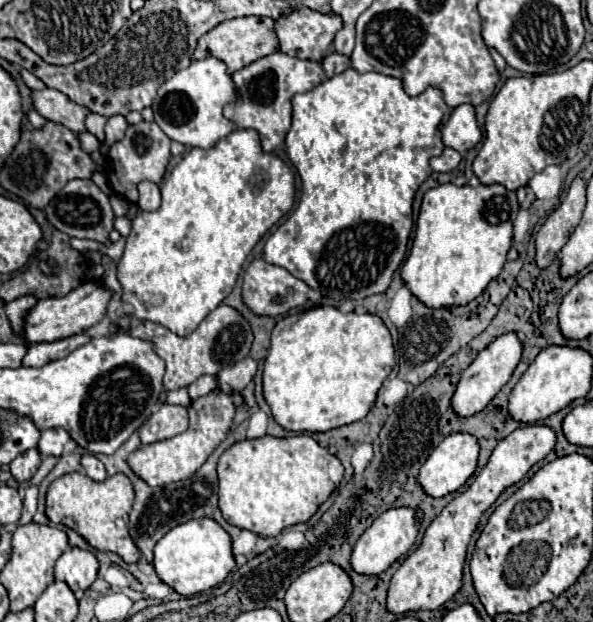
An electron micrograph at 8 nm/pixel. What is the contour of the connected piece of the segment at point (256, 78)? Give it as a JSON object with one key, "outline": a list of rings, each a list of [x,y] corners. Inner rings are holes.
{"outline":[[[274,52],[234,72],[232,78],[238,88],[238,98],[240,98],[236,106],[242,106],[242,120],[234,120],[236,126],[254,128],[260,134],[262,148],[266,152],[272,152],[278,144],[284,142],[290,130],[290,116],[292,116],[290,100],[294,94],[288,90],[288,84],[298,84],[300,92],[308,92],[320,82],[324,82],[326,74],[322,70],[322,62],[306,62],[300,58],[290,58],[288,54],[282,54],[282,52]]]}

